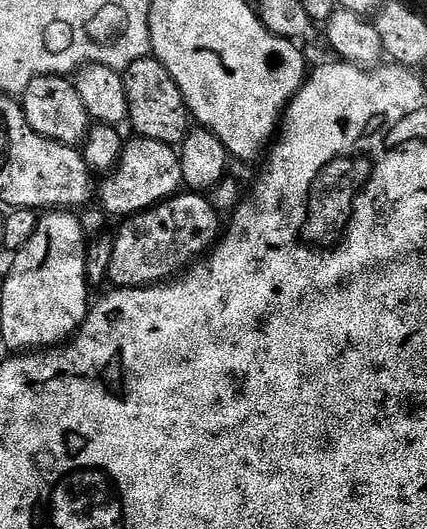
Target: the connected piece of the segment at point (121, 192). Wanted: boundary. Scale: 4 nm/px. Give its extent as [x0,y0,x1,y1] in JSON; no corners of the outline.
[101,136,184,218]

